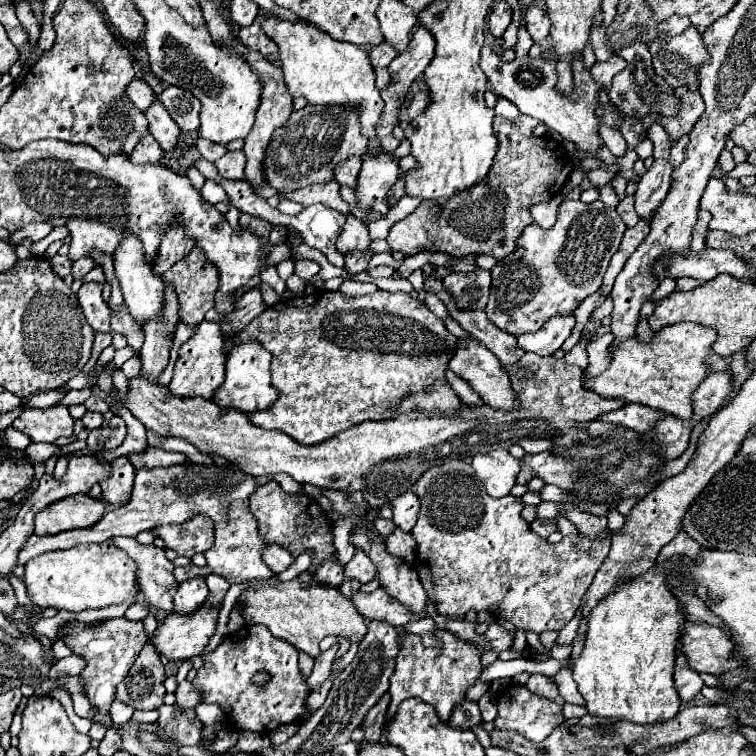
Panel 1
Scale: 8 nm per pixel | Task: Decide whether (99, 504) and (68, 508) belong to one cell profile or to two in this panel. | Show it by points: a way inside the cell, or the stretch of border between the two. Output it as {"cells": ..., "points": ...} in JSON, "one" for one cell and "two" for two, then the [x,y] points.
{"cells":"one","points":[[84,508]]}

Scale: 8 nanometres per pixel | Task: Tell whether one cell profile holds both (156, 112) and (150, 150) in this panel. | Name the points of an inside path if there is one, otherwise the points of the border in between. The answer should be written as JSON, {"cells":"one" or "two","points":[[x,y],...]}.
{"cells":"two","points":[[149,133],[157,140],[157,143],[159,143],[161,149],[164,152]]}

